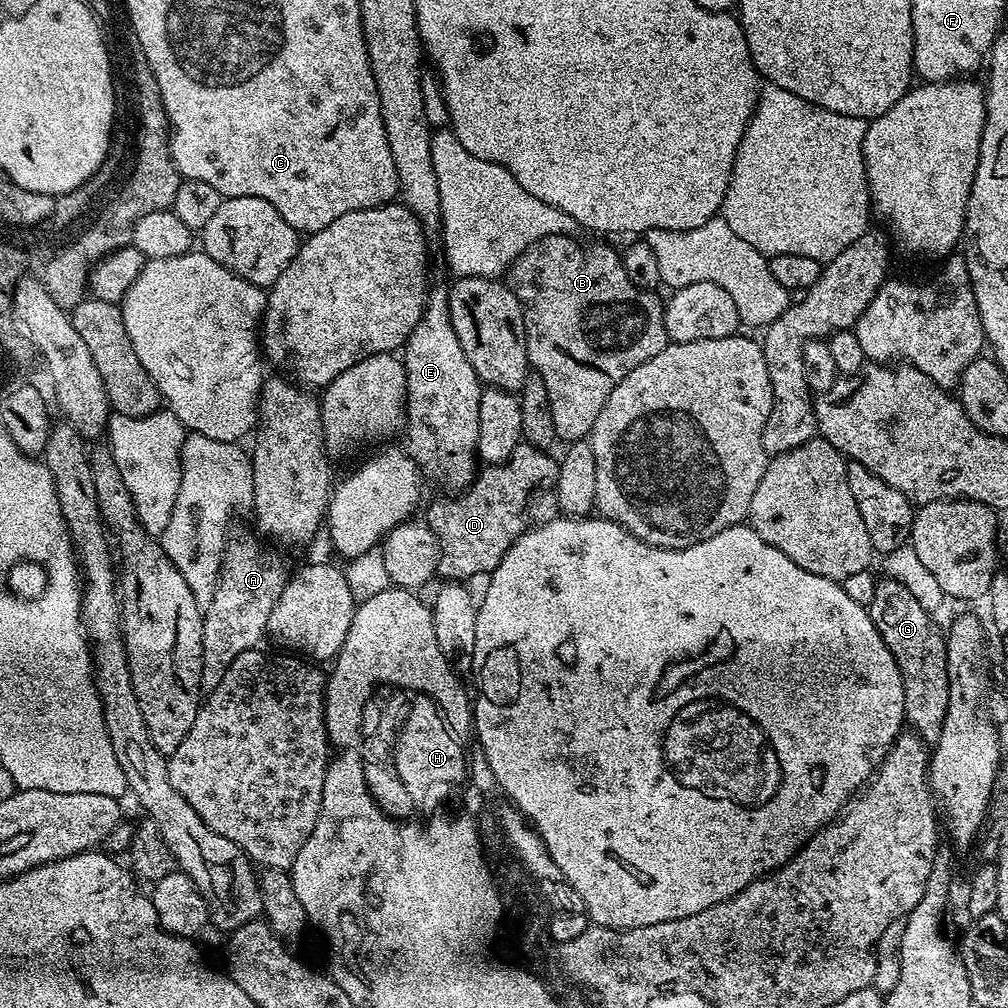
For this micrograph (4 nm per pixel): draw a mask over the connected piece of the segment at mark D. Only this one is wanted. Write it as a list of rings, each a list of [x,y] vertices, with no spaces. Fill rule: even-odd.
[[[520,443],[518,447],[514,450],[514,454],[510,459],[504,464],[489,464],[487,466],[481,467],[476,473],[475,480],[468,485],[467,488],[463,489],[462,494],[452,494],[449,500],[436,500],[428,508],[428,518],[426,518],[426,525],[433,532],[434,538],[437,540],[437,550],[439,556],[437,558],[436,571],[440,576],[444,575],[443,579],[448,582],[468,582],[471,576],[480,576],[483,577],[485,574],[491,574],[494,569],[498,566],[498,562],[502,562],[502,558],[506,554],[506,550],[510,550],[510,546],[514,541],[517,540],[523,532],[529,527],[527,520],[527,507],[529,505],[530,498],[524,498],[528,494],[528,490],[542,482],[542,480],[556,480],[558,478],[558,470],[560,469],[557,457],[551,451],[545,450],[543,448],[535,448],[532,444]]]

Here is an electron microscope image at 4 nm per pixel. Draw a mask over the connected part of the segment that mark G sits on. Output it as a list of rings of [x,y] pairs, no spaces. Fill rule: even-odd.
[[[880,578],[876,581],[874,602],[866,605],[870,618],[882,634],[882,642],[894,654],[898,670],[902,674],[904,718],[907,727],[925,744],[934,746],[942,734],[942,722],[946,722],[946,706],[950,702],[950,678],[948,677],[948,642],[942,628],[932,621],[933,613],[902,586],[902,582]]]

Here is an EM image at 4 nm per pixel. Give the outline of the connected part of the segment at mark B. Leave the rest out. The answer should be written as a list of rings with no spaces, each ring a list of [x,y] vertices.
[[[575,235],[542,238],[531,244],[508,267],[506,273],[506,283],[512,295],[518,297],[524,306],[524,333],[526,334],[528,363],[531,371],[540,376],[542,382],[546,382],[546,394],[550,394],[550,414],[554,414],[554,430],[557,437],[561,441],[564,440],[564,442],[585,439],[591,433],[594,422],[598,422],[598,414],[602,414],[602,406],[606,406],[614,386],[618,386],[618,382],[622,382],[622,378],[626,378],[626,374],[630,374],[630,370],[634,370],[642,362],[654,358],[654,354],[658,354],[658,350],[662,350],[670,343],[664,325],[664,304],[662,300],[656,297],[657,293],[655,291],[634,286],[634,282],[630,282],[630,278],[626,278],[621,253],[619,251],[615,252],[608,244],[583,244],[582,241],[576,239]]]

